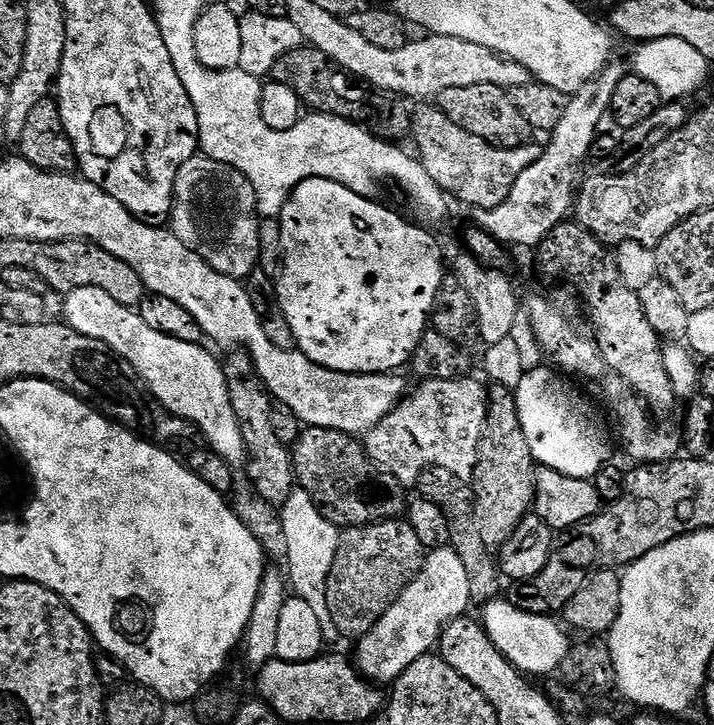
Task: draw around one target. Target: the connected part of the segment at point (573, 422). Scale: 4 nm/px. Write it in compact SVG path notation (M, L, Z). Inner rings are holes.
M539 366L525 371L522 382L514 390L518 419L522 422L522 430L526 433L530 454L537 465L558 470L558 474L566 474L570 478L592 480L598 474L598 470L609 463L608 440L604 436L588 436L587 398L572 392L571 386L567 384L569 381L559 371L548 368Z

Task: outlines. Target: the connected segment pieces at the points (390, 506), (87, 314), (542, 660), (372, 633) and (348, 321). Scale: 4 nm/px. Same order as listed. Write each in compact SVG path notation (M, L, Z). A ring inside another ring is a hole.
M305 427L290 451L297 485L314 498L321 514L331 524L366 527L405 515L405 489L392 476L382 475L381 469L368 457L363 443L355 435L333 428Z
M79 288L67 293L63 300L63 323L78 330L78 334L86 334L86 338L98 338L98 342L106 342L110 350L114 350L119 356L126 358L130 366L134 366L137 376L151 392L155 403L188 421L189 425L196 427L197 424L201 434L208 439L205 440L207 447L226 458L228 464L243 465L242 432L238 430L234 406L230 406L224 370L221 361L215 360L207 352L207 347L178 342L178 338L170 338L166 334L158 334L158 330L150 330L150 326L142 322L139 311L114 302L114 298L106 294L106 290Z
M506 598L488 601L483 605L482 612L482 623L486 634L490 634L490 642L498 646L498 650L519 672L529 678L537 678L536 676L544 676L547 672L555 673L559 669L568 653L570 639L567 636L569 633L559 623L556 625L552 616L539 616L518 610L518 606Z
M450 546L431 549L423 557L420 572L378 618L377 624L355 645L354 663L360 675L377 686L391 685L403 674L406 666L414 666L418 658L429 655L439 645L444 627L451 620L465 615L471 604L470 578L466 578L462 558L458 558Z
M310 178L303 180L301 184L288 196L284 203L284 208L278 217L280 225L280 251L282 253L282 267L275 281L274 295L279 303L282 314L286 322L290 322L290 330L296 339L296 348L310 362L318 366L326 366L326 370L335 372L353 372L354 374L392 374L400 367L407 365L412 359L414 350L418 342L430 328L430 317L432 307L436 301L438 290L444 283L446 268L440 265L440 256L436 253L436 244L432 241L432 236L428 232L423 232L419 228L419 223L411 224L408 220L403 220L396 212L391 212L388 208L383 208L380 204L375 204L375 199L354 194L346 186L342 186L333 180L326 178Z

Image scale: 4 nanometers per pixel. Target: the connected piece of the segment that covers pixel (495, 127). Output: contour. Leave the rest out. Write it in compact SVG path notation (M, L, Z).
M450 86L450 90L442 90L434 98L435 107L450 118L462 130L474 134L474 138L482 138L482 142L490 142L499 148L522 148L533 139L532 125L522 118L518 106L514 106L509 89L498 86Z

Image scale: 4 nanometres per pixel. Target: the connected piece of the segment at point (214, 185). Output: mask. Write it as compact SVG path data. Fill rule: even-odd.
M197 154L178 170L170 231L218 274L244 282L260 262L261 217L256 211L254 186L238 170L214 158Z

